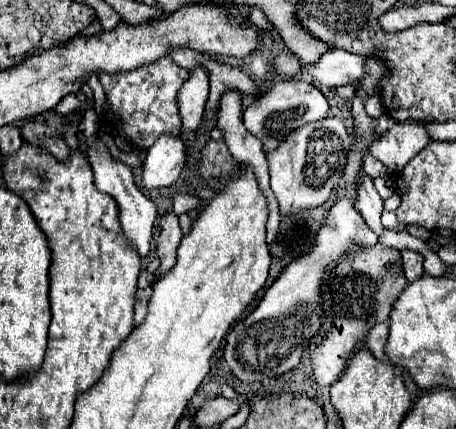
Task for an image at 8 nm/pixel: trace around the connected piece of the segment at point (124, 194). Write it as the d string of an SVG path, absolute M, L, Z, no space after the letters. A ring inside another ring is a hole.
M96 137L96 141L92 145L86 147L86 155L88 155L88 161L94 169L94 183L96 183L96 189L98 191L104 191L108 193L110 197L116 199L118 207L120 207L120 223L122 223L122 229L124 229L124 235L126 239L132 243L132 247L142 255L146 257L150 247L152 247L152 233L154 233L154 225L158 221L158 211L156 211L156 205L144 195L140 193L140 189L136 187L134 183L134 175L132 175L132 169L128 165L124 165L122 161L116 161L108 147L102 143L100 137Z

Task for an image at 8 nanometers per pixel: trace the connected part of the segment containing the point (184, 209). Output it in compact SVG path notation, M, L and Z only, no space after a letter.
M180 193L174 197L174 205L172 205L172 211L182 215L182 213L188 213L192 209L200 207L200 199L194 197L194 195L188 195L188 193Z

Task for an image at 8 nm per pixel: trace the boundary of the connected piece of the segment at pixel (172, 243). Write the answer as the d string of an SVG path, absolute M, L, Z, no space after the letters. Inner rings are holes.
M162 215L158 221L158 229L160 229L160 235L158 235L156 251L158 251L160 275L162 275L174 267L176 249L182 241L182 231L178 227L178 215Z

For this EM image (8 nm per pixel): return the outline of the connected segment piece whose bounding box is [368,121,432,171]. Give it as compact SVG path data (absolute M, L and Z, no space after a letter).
M404 121L392 125L378 141L368 147L368 151L386 167L402 171L402 167L406 167L406 163L414 155L418 155L430 141L432 139L422 123Z

